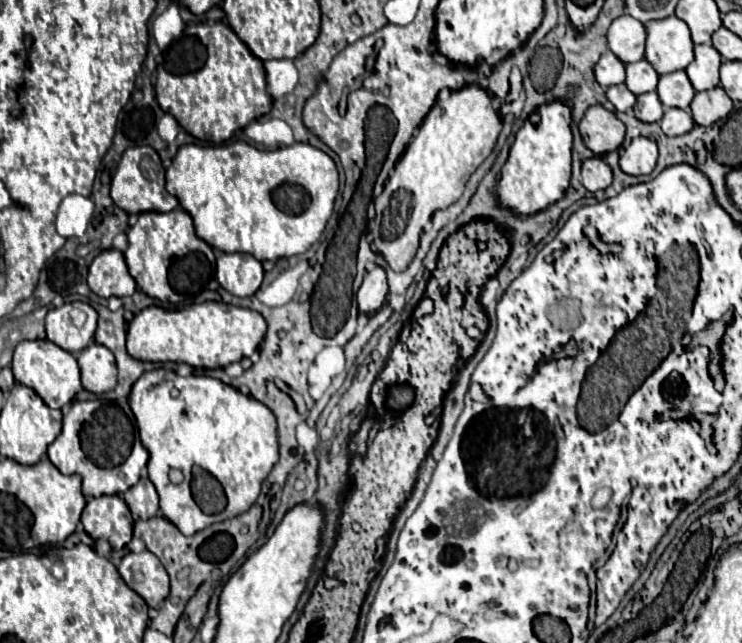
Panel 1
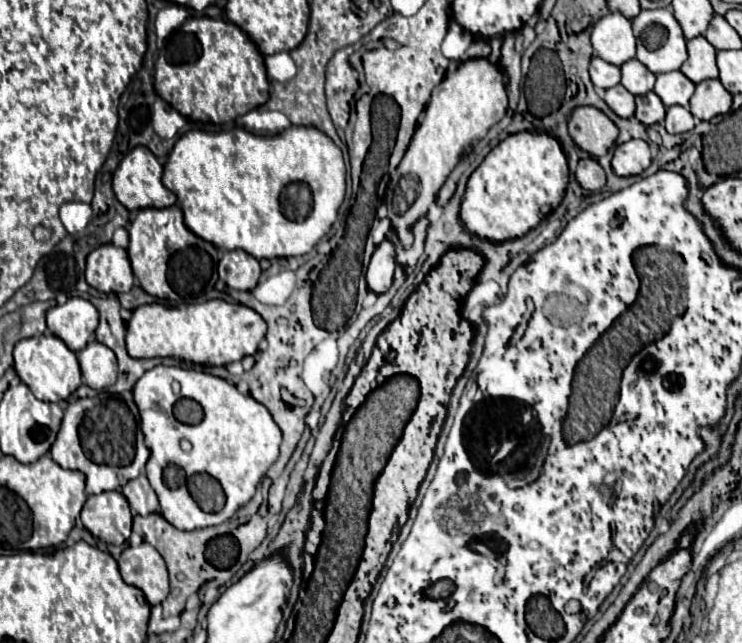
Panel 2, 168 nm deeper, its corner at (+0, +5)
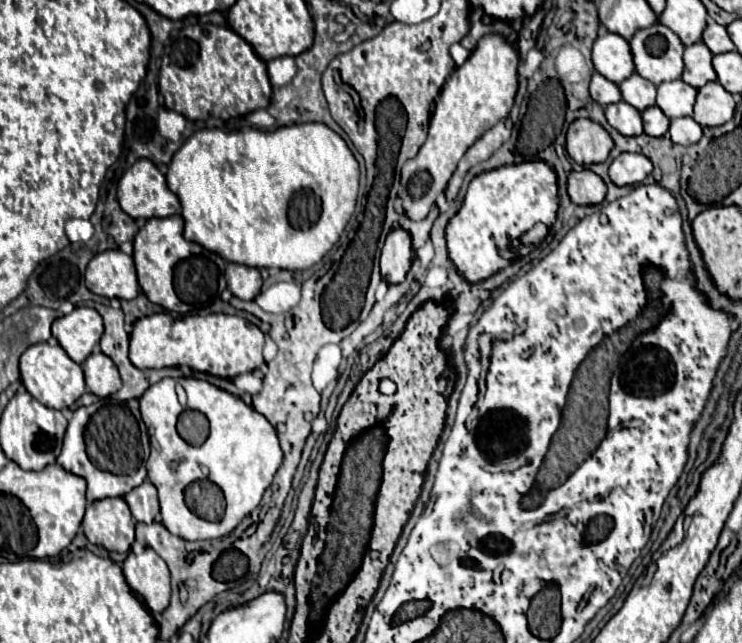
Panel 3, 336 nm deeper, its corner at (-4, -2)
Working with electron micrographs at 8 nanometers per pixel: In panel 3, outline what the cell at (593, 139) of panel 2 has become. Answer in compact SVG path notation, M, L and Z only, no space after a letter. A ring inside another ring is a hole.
M575 119L567 129L567 153L579 165L603 163L613 149L609 133L591 119Z

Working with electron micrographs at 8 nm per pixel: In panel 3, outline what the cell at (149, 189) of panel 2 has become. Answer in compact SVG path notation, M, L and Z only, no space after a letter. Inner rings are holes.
M139 159L119 181L121 209L133 219L169 217L179 213L179 199L169 191L161 171L149 161Z

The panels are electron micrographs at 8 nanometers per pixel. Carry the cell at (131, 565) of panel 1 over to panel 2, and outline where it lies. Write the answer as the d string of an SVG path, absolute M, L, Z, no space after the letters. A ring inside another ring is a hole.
M143 542L141 546L133 548L125 548L121 558L119 558L119 570L121 570L121 576L127 584L143 590L147 602L153 606L153 604L159 604L167 594L169 594L169 580L167 580L167 568L165 568L165 562L161 558L161 554L147 542Z

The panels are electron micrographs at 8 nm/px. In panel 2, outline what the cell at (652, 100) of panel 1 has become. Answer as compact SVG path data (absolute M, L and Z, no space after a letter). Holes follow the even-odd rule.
M647 92L641 96L635 96L635 118L647 126L663 122L665 118L665 106L659 102L659 96L655 92Z

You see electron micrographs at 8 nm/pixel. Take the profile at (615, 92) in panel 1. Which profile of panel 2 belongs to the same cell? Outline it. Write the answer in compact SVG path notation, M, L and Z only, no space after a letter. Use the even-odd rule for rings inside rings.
M621 84L609 88L609 90L605 92L605 98L603 98L603 100L605 100L619 116L623 116L623 118L633 116L633 112L635 112L635 98L633 98L633 94L627 94L627 88L623 88Z

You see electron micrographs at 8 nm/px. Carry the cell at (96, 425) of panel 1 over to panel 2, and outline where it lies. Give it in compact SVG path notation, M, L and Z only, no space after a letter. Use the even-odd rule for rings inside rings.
M95 396L77 398L67 406L51 456L61 468L83 472L86 494L93 495L117 490L137 478L145 468L149 450L137 442L137 420L121 396Z

